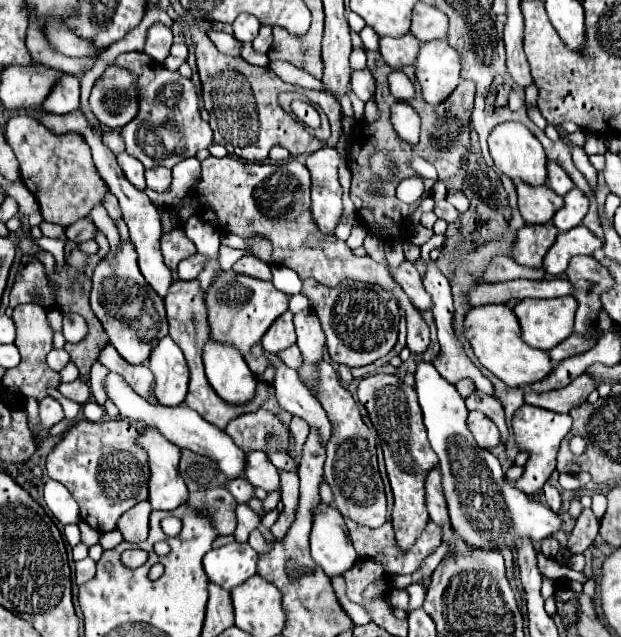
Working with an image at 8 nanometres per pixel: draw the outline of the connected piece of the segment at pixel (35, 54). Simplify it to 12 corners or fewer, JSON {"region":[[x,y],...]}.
{"region":[[30,18],[26,46],[32,62],[78,74],[92,68],[90,58],[68,58],[52,52],[38,18]]}

